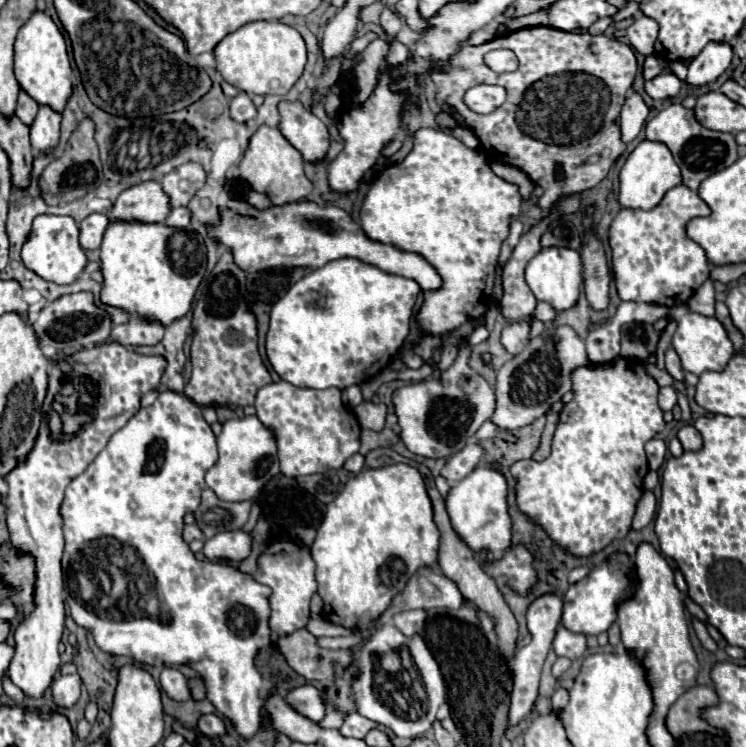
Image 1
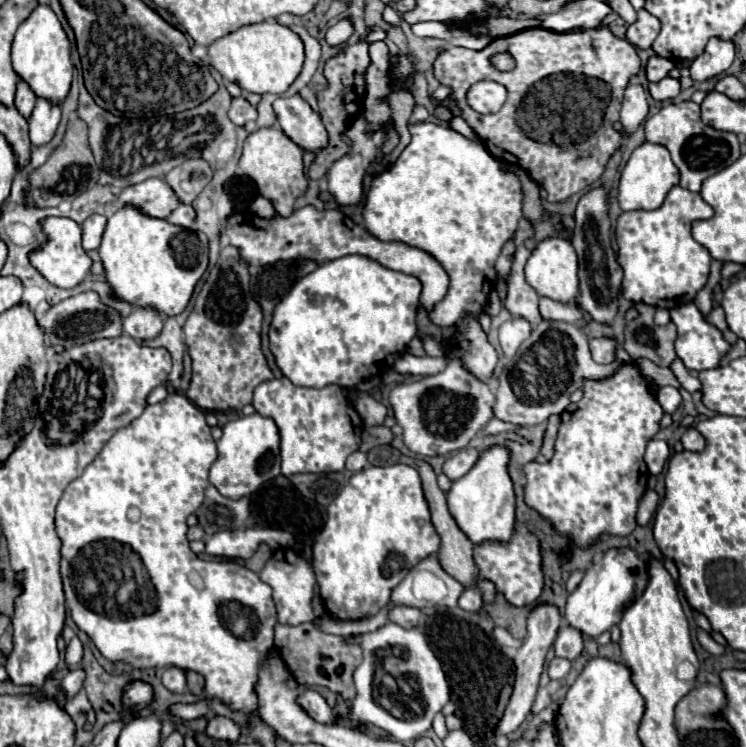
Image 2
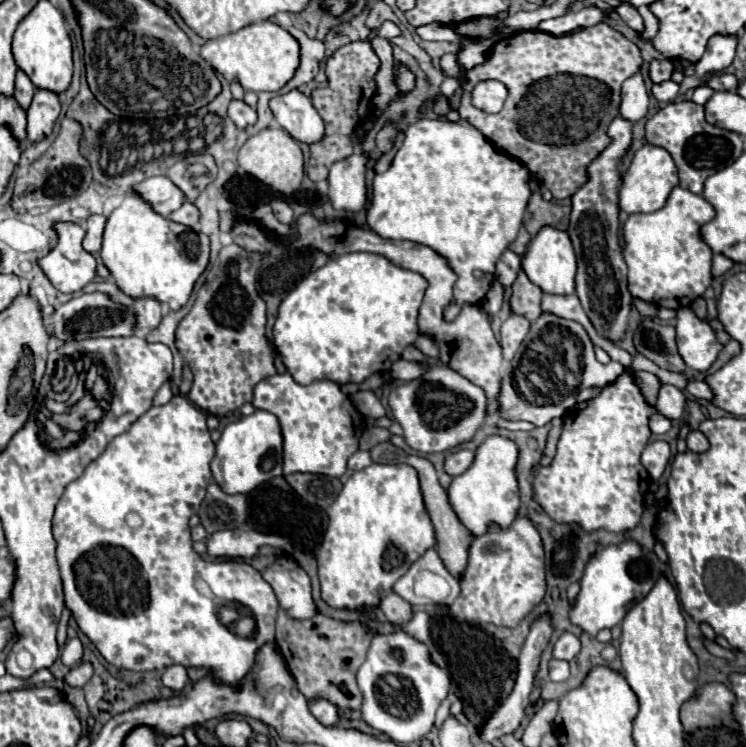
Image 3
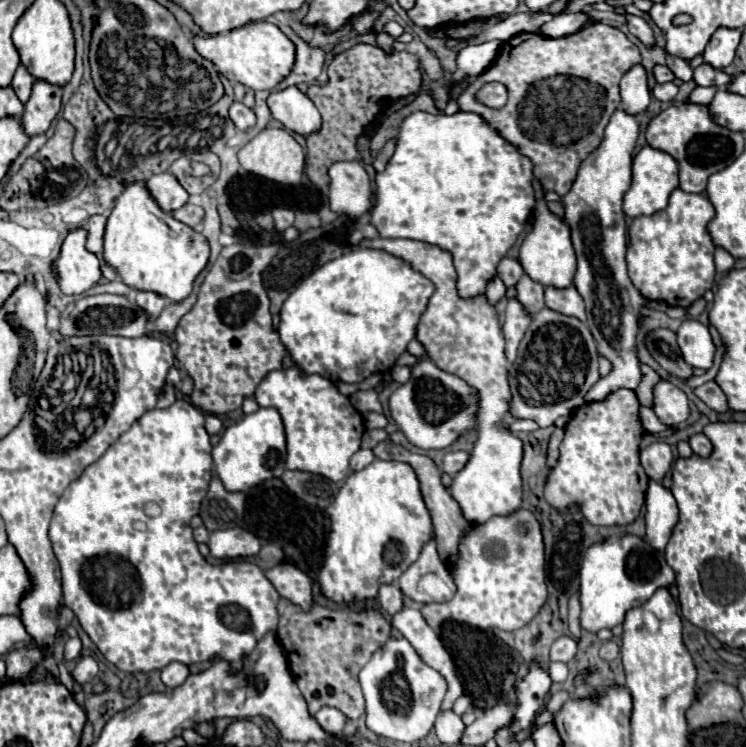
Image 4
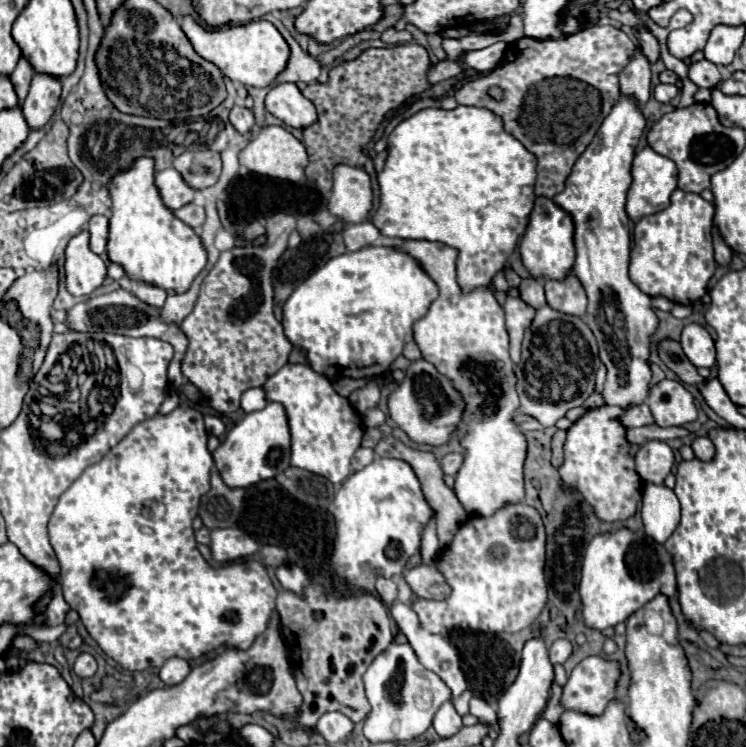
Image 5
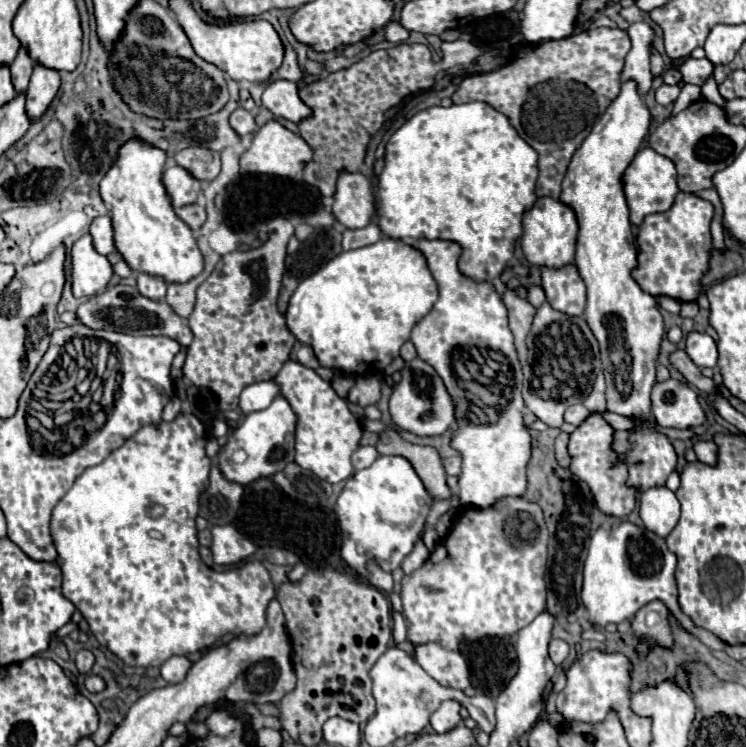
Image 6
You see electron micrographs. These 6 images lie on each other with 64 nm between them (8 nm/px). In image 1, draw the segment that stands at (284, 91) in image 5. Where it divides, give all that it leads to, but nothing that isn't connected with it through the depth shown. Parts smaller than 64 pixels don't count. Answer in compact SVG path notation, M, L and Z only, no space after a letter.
M282 100L278 104L280 112L280 132L286 140L300 150L304 160L320 162L330 146L330 134L322 120L318 120L310 108L300 100Z

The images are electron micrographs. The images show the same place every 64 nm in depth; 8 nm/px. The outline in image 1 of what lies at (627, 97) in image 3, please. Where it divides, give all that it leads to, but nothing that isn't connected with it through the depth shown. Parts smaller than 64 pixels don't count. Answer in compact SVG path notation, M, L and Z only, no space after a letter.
M630 92L622 106L622 112L620 112L622 140L632 142L638 136L638 132L642 130L646 118L648 118L648 106L644 104L642 96L638 92Z

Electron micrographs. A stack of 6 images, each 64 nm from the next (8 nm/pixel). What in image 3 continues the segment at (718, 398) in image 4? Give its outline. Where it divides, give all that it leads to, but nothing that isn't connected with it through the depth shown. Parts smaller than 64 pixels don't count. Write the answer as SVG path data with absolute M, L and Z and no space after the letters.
M690 382L688 384L688 392L700 400L706 400L706 402L712 402L714 400L714 392L712 388L706 384L706 382Z

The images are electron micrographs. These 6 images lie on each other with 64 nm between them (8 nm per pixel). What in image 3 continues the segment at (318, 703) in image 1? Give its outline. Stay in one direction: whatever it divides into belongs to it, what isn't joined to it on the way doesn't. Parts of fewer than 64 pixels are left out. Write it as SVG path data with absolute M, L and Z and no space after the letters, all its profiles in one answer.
M314 700L308 706L310 706L310 712L318 718L320 724L324 724L324 726L338 726L340 724L338 708L332 706L330 702L326 702L326 700Z

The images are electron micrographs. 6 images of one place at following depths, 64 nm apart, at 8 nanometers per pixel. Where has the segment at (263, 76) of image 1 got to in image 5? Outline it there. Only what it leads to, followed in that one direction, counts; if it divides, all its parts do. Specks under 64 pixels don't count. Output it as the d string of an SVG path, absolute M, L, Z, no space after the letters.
M184 16L180 22L184 34L192 42L194 50L206 58L208 62L216 64L232 82L242 82L244 86L264 88L274 82L274 78L286 68L290 48L282 34L276 30L274 24L266 20L252 20L248 24L226 26L218 30L208 30L200 26L192 16Z

